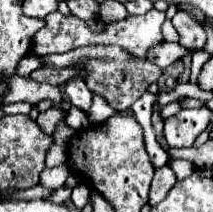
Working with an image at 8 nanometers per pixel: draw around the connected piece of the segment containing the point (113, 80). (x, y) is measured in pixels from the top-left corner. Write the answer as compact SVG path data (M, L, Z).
M89 46L89 48L75 48L73 52L65 52L65 54L53 54L53 56L45 56L45 64L47 66L55 66L55 68L67 68L73 64L83 62L89 68L89 80L87 80L87 88L93 94L99 94L107 100L107 104L119 112L127 110L137 98L143 96L143 92L155 84L163 70L159 66L155 66L153 62L145 60L137 60L133 56L129 56L129 52L125 52L123 48L117 46Z

